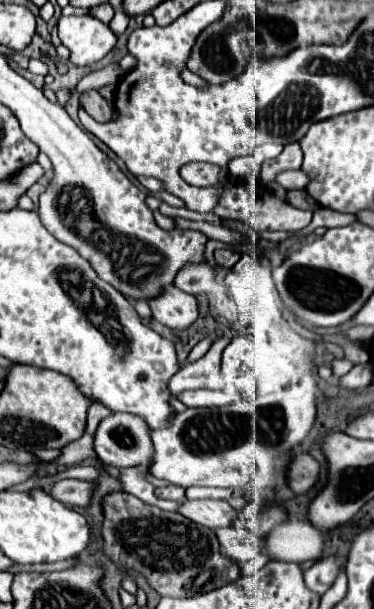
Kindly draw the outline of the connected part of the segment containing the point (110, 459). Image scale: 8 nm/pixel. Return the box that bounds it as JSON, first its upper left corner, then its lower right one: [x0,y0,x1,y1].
[94,414,152,468]

